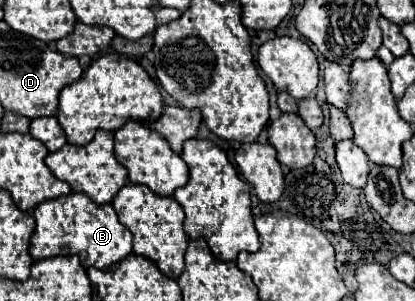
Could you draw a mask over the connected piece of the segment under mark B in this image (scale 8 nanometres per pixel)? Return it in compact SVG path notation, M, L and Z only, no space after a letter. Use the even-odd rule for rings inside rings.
M69 193L65 197L45 201L35 207L33 217L37 221L29 247L33 259L77 255L85 269L101 269L119 263L133 251L133 235L127 231L127 227L123 227L123 223L119 223L115 209L109 203L97 205L83 193Z

